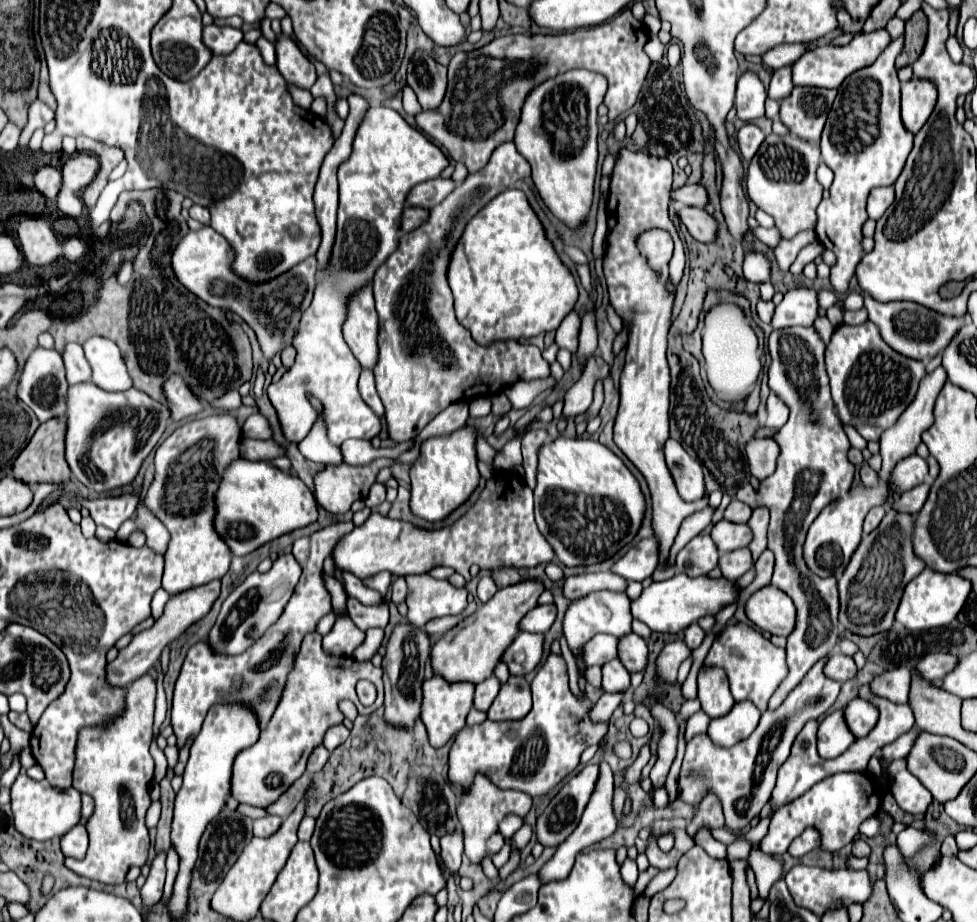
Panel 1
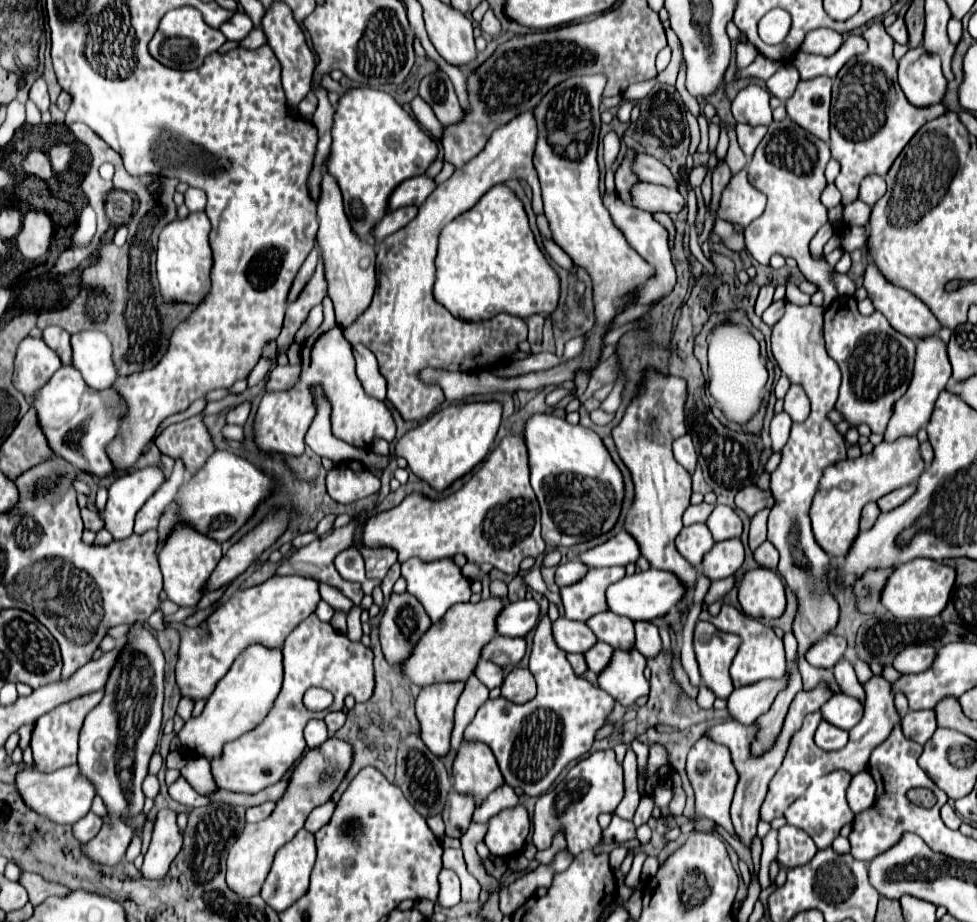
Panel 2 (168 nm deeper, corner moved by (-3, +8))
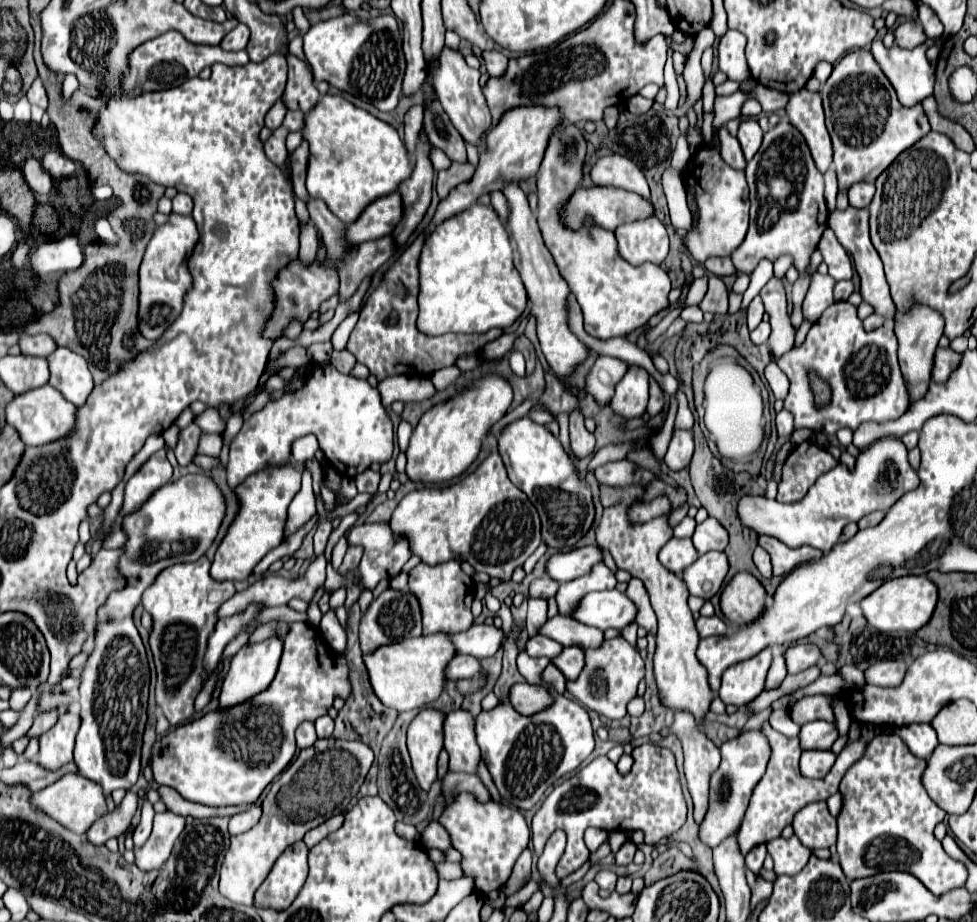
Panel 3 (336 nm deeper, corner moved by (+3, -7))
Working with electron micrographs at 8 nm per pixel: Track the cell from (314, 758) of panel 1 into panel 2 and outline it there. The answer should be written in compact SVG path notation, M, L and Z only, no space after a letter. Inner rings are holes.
M311 720L305 728L305 740L307 740L307 748L319 748L319 744L323 744L329 738L327 734L327 726L323 720Z

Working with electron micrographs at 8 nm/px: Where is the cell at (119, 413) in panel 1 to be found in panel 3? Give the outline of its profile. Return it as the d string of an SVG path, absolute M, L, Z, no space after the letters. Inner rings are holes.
M45 385L45 387L37 387L33 391L25 391L25 395L15 395L13 401L5 407L5 421L17 429L17 433L25 445L45 445L45 443L61 439L73 431L75 411L77 411L77 407L73 407L73 403L69 403L53 387Z

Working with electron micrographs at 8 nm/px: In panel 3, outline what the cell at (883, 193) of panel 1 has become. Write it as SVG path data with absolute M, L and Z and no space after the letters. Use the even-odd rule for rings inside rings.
M865 181L853 183L849 187L849 205L853 205L853 207L869 207L873 195L875 195L873 183L865 183Z

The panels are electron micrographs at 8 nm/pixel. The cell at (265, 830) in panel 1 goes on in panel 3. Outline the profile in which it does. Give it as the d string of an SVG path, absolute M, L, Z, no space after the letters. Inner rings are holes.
M259 803L249 805L245 811L233 815L229 819L229 833L231 835L239 835L239 833L249 831L259 821L259 817L261 817L261 805Z

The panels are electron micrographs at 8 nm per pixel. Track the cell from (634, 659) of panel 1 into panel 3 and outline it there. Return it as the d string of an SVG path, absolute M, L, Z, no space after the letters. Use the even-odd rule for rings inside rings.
M555 615L551 619L545 621L545 625L539 627L539 633L569 647L569 645L577 645L577 647L599 647L603 641L603 631L589 627L589 625L581 625L571 617L565 615Z

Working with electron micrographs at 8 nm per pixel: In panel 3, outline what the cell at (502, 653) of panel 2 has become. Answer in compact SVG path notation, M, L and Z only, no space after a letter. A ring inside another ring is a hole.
M455 655L451 661L449 661L449 667L445 667L445 679L451 679L451 681L457 681L457 679L467 679L467 677L473 677L475 673L479 673L481 667L479 667L479 661L471 655Z

